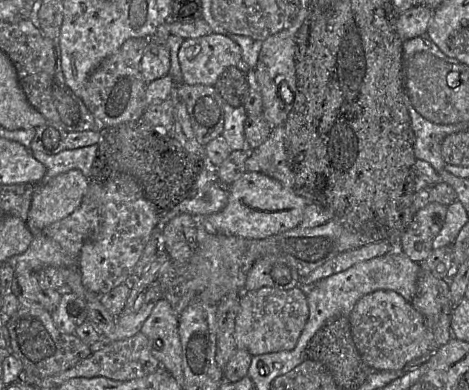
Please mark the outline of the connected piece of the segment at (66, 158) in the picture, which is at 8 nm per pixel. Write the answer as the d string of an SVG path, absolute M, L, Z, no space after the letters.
M98 144L74 150L65 149L56 155L32 152L33 156L46 167L45 176L34 186L44 186L55 176L74 169L80 170L88 178L97 151Z

